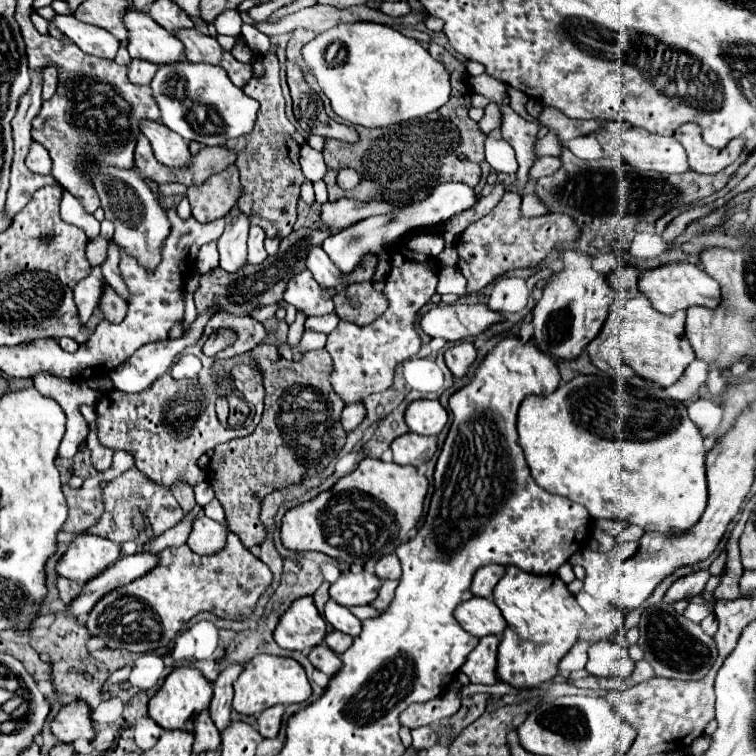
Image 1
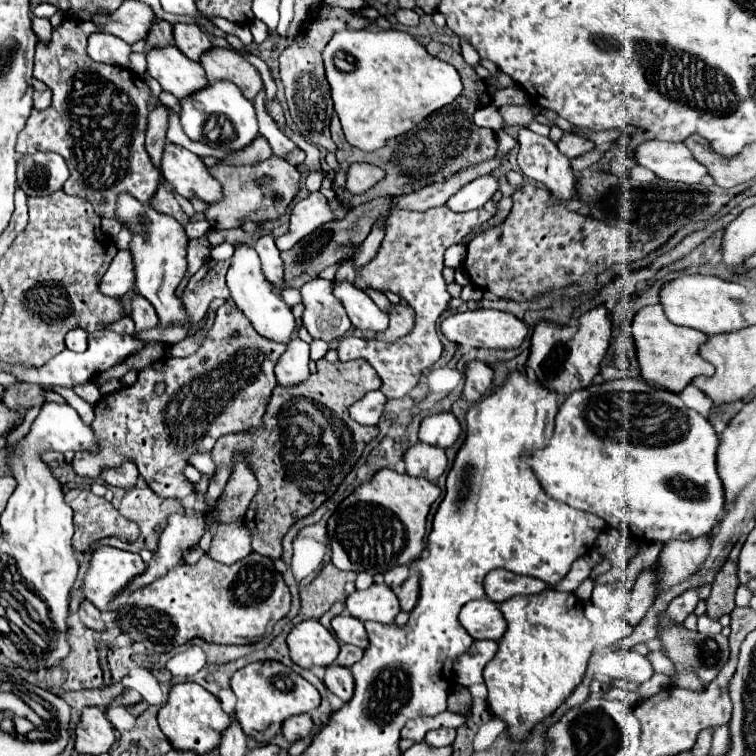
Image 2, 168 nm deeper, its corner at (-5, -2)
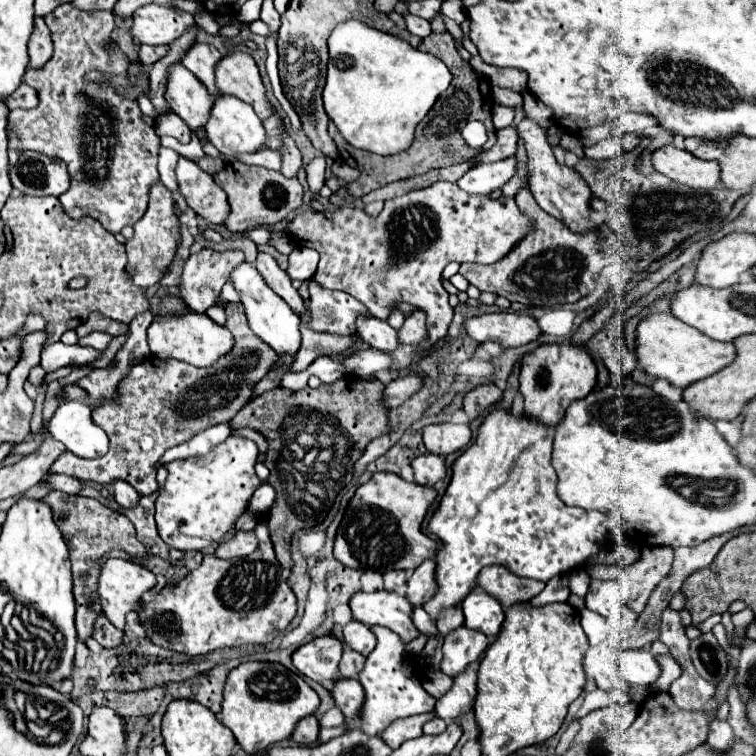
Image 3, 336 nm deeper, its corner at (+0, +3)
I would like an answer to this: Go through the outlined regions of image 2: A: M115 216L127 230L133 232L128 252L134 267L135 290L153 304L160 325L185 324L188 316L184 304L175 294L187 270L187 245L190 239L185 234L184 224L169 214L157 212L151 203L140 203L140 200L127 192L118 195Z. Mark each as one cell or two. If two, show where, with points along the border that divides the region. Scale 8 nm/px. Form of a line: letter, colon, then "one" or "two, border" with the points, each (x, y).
A: one

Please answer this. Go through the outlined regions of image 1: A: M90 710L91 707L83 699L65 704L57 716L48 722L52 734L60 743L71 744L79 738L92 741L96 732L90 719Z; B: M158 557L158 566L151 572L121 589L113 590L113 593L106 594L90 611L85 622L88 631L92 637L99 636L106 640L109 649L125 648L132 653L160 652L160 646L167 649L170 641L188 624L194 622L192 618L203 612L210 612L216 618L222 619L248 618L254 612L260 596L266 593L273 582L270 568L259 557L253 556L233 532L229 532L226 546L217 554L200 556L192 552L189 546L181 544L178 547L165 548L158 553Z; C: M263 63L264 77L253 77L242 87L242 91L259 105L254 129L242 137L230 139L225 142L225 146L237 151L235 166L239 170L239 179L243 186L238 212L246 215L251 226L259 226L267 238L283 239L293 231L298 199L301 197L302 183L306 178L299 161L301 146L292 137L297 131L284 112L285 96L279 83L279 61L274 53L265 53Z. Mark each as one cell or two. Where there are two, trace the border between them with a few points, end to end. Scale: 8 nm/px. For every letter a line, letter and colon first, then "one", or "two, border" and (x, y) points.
A: one
B: one
C: one

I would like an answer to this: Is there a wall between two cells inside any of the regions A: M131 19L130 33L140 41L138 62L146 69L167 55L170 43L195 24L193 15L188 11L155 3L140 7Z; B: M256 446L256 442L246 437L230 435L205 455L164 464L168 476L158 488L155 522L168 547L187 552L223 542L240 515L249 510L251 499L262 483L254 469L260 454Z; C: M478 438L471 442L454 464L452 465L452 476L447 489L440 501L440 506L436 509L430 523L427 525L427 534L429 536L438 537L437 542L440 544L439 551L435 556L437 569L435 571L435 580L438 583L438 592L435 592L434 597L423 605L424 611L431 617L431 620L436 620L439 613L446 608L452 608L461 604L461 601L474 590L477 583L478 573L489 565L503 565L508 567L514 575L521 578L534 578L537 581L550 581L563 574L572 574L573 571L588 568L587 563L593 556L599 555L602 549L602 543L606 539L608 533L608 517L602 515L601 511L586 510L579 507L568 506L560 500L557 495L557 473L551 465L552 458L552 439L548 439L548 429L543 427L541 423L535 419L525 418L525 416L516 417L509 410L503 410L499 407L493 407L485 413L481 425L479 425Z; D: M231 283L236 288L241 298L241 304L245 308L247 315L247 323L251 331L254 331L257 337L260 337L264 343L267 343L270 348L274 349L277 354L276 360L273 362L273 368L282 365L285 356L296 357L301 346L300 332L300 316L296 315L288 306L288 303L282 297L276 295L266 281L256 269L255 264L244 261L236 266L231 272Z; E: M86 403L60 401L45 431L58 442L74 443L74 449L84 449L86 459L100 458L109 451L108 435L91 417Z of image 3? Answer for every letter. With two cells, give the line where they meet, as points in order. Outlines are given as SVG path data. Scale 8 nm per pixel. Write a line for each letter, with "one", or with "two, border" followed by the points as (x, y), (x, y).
A: two, border (140, 44), (166, 44), (168, 46)
B: one
C: one
D: one
E: one

